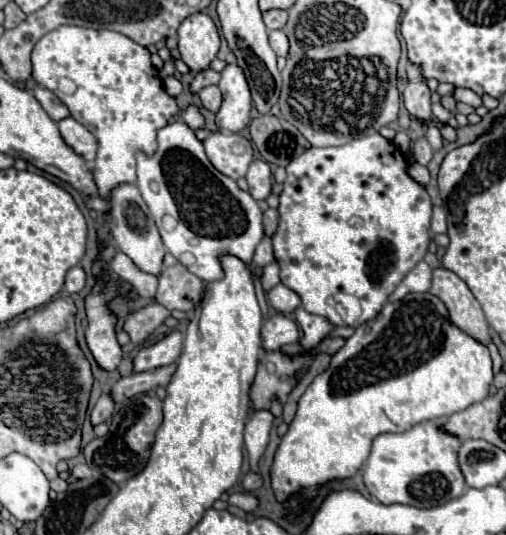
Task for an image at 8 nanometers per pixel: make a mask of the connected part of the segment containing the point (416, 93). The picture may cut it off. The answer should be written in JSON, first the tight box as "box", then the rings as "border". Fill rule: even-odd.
{"box":[404,64,432,122],"border":[[[408,64],[408,86],[404,90],[404,106],[420,122],[430,122],[432,112],[430,112],[430,90],[426,86],[426,80],[420,76],[420,68],[414,64]]]}

